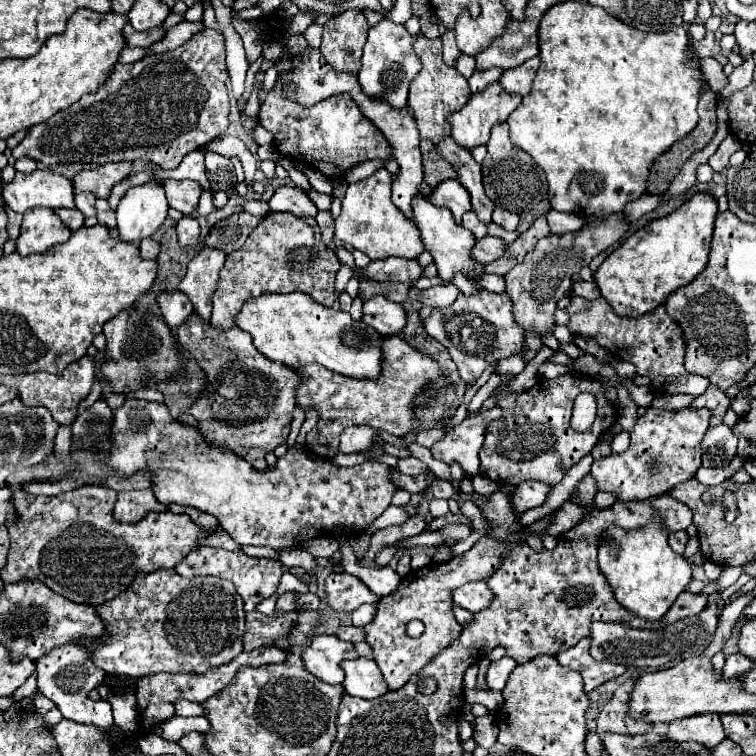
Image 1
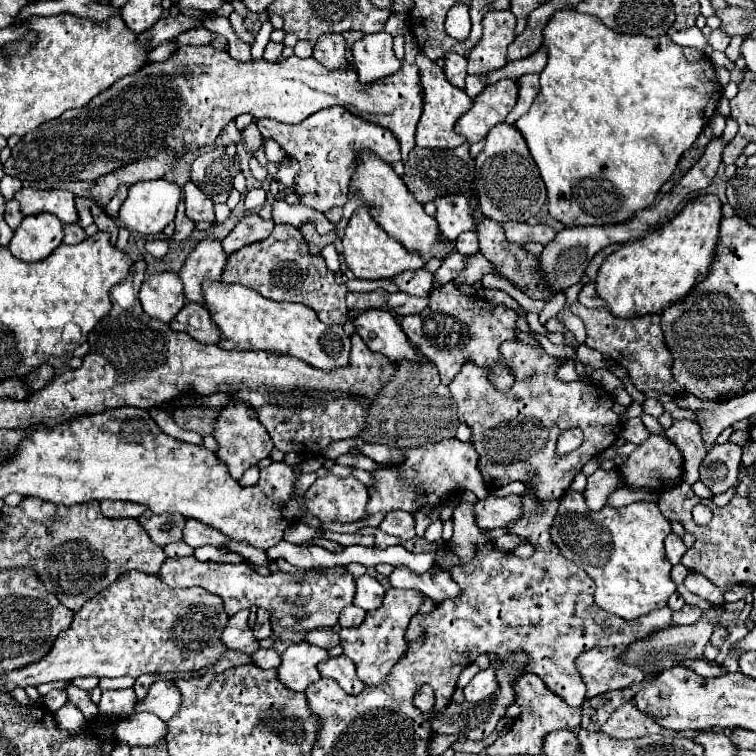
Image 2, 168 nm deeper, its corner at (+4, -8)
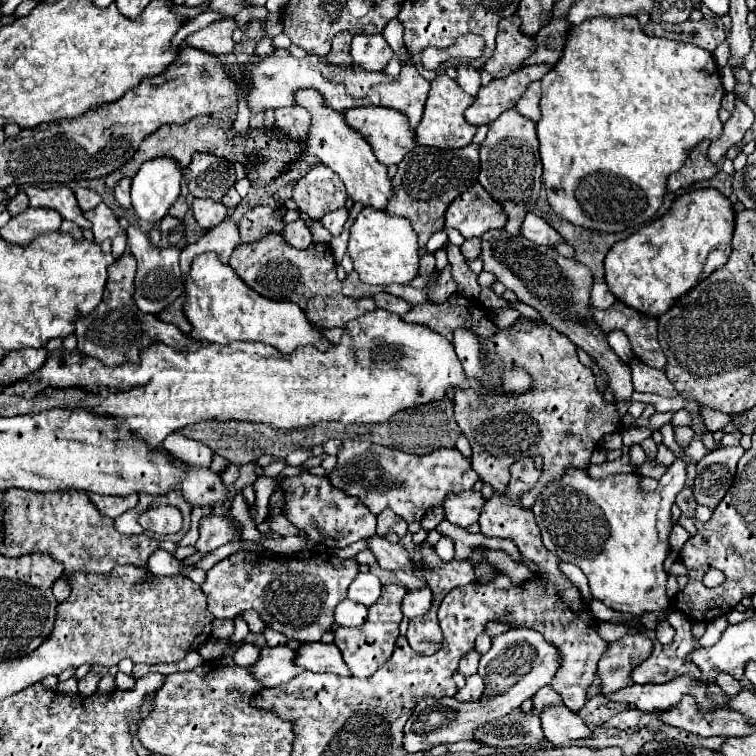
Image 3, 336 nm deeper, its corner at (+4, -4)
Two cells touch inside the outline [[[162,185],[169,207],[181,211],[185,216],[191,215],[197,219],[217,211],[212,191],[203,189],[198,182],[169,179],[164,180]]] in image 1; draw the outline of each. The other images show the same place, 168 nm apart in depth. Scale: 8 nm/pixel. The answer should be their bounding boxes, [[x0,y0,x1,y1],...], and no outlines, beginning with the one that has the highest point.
[[162,179,204,216],[190,189,217,219]]

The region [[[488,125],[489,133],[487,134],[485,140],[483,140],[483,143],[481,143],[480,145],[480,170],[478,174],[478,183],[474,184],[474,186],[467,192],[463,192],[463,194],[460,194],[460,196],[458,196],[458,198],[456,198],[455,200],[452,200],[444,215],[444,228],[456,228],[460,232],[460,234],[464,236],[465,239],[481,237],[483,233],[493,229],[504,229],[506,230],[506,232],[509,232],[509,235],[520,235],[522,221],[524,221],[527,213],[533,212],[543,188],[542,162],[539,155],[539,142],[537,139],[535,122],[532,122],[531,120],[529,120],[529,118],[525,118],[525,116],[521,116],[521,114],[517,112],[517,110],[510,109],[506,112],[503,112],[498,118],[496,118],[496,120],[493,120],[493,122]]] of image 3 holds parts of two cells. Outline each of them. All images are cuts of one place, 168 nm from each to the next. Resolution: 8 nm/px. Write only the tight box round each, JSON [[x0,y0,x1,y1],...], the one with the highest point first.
[[478,109,543,235],[444,183,505,239]]

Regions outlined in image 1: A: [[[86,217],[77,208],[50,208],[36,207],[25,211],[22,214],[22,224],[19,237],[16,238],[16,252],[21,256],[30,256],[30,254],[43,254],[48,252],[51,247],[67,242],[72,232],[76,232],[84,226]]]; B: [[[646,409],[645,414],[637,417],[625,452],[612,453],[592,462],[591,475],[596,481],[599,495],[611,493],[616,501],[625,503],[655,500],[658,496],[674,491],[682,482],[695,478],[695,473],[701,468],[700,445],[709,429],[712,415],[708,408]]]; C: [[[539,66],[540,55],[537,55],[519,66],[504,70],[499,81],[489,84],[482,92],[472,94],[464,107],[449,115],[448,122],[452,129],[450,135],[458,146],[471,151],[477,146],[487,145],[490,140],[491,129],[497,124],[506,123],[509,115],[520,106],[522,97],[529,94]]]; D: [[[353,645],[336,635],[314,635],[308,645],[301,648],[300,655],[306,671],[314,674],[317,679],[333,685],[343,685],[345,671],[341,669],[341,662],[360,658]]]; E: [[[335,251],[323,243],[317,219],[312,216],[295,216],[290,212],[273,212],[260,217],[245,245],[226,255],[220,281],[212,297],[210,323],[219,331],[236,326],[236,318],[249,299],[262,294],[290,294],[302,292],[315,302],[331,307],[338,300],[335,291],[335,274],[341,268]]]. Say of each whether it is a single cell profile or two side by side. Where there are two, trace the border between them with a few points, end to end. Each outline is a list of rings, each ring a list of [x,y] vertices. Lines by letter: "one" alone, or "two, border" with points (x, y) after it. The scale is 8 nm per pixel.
A: two, border (54, 210), (54, 213), (71, 232)
B: one
C: two, border (499, 81), (498, 83), (506, 91), (517, 93), (521, 97)
D: one
E: one

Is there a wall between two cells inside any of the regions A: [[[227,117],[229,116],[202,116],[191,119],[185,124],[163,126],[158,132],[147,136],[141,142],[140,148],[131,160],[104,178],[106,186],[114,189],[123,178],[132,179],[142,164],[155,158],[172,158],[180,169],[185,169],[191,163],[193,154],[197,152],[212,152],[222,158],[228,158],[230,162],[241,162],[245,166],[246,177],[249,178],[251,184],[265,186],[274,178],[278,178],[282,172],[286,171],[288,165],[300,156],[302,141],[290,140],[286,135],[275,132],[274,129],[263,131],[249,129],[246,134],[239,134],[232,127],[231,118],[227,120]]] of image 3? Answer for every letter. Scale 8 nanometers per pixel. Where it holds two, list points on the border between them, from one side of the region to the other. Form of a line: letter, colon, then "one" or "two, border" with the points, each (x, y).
A: one

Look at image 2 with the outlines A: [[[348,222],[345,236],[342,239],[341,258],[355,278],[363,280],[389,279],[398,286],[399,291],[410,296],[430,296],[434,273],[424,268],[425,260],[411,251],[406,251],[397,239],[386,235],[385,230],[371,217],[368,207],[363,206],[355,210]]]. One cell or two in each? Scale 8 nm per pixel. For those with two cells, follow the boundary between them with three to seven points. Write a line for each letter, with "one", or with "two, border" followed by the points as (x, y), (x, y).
A: two, border (423, 268), (401, 271), (391, 280)

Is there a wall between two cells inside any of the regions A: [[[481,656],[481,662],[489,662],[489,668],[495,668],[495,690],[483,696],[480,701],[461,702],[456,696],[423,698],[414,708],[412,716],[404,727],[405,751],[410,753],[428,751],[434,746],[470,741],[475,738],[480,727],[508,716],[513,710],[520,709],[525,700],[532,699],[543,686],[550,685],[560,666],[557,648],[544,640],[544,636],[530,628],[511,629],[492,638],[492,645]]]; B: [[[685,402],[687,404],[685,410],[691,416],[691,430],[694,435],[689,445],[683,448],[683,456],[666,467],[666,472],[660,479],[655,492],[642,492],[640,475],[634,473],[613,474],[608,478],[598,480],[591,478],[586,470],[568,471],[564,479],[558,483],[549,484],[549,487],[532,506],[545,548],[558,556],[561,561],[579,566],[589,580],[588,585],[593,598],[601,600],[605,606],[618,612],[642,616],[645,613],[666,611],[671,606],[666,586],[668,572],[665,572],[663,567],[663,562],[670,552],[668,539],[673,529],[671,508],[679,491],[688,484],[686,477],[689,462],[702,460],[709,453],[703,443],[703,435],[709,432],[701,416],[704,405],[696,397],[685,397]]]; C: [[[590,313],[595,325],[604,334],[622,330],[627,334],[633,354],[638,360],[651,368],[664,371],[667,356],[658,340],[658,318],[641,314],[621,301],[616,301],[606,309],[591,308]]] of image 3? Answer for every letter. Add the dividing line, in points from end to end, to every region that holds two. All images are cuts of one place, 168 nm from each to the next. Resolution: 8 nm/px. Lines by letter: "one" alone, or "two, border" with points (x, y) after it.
A: one
B: one
C: one

